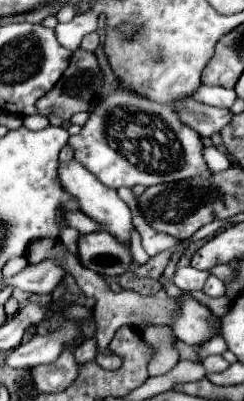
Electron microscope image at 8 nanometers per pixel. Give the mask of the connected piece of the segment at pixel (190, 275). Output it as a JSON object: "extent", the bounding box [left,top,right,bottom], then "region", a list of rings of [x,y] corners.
{"extent":[173,265,209,291],"region":[[[191,265],[187,267],[177,267],[175,271],[175,277],[173,277],[173,283],[181,289],[181,291],[201,291],[205,281],[207,281],[209,273],[207,271],[197,271],[193,269]]]}

